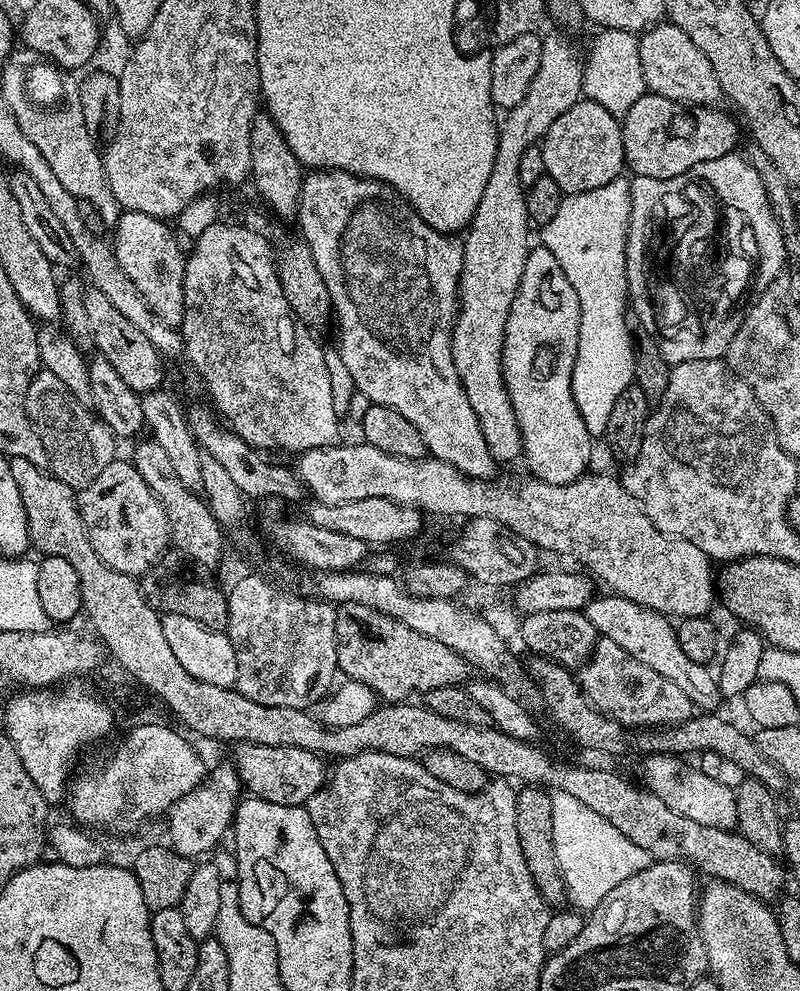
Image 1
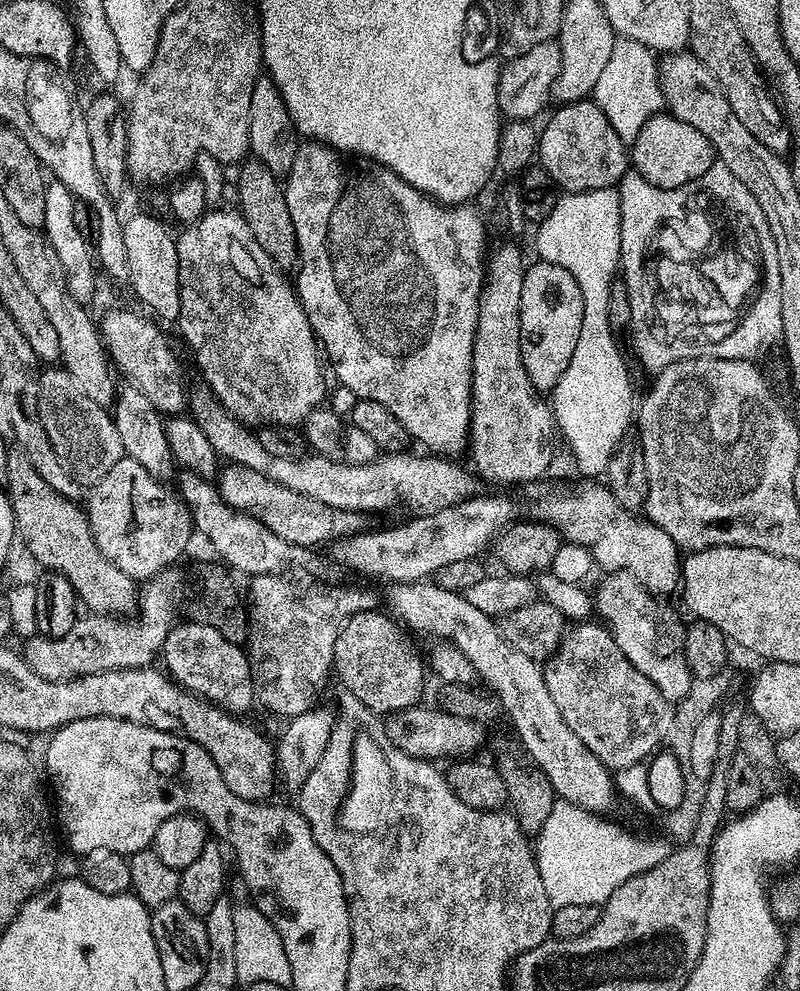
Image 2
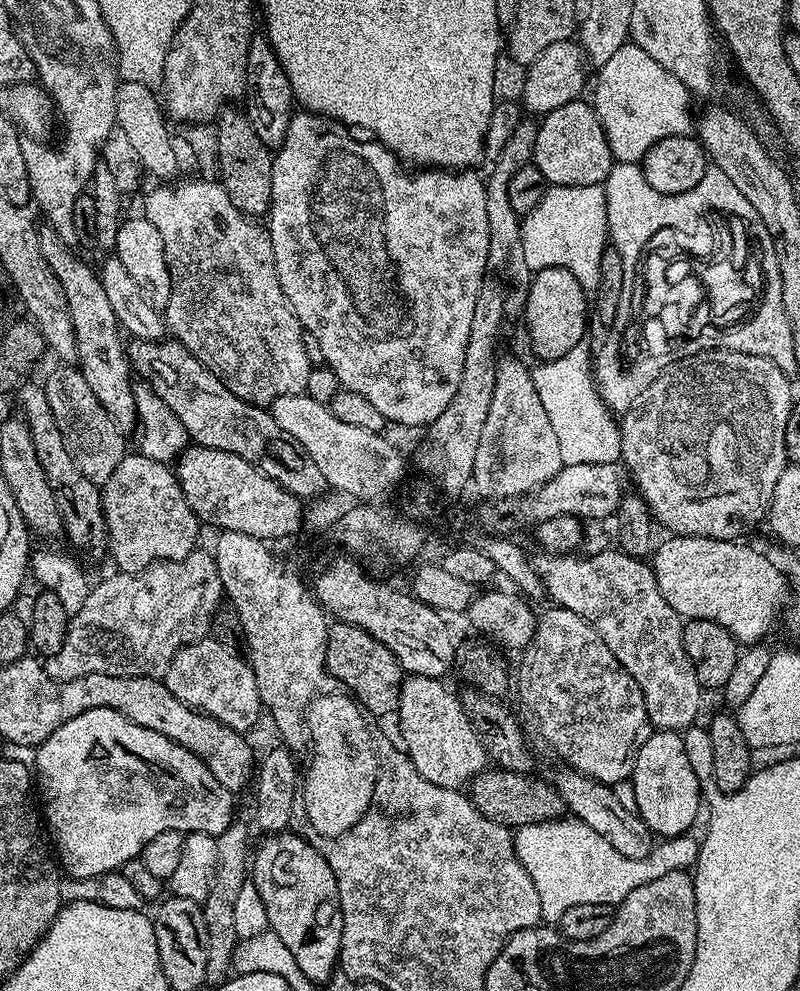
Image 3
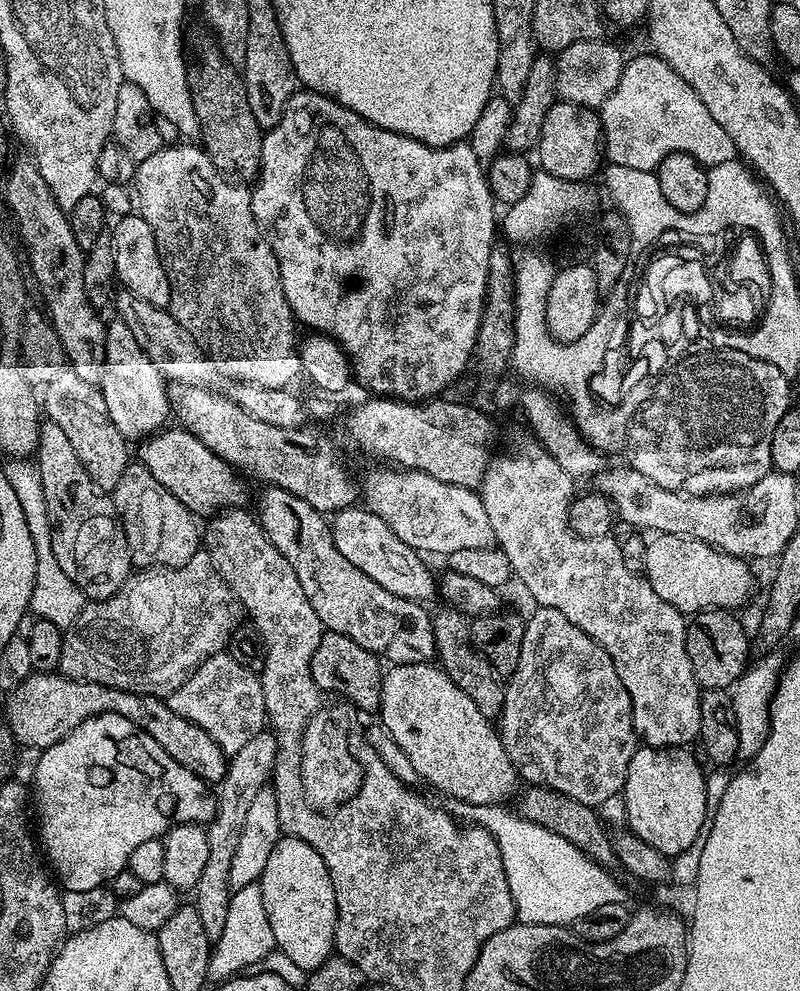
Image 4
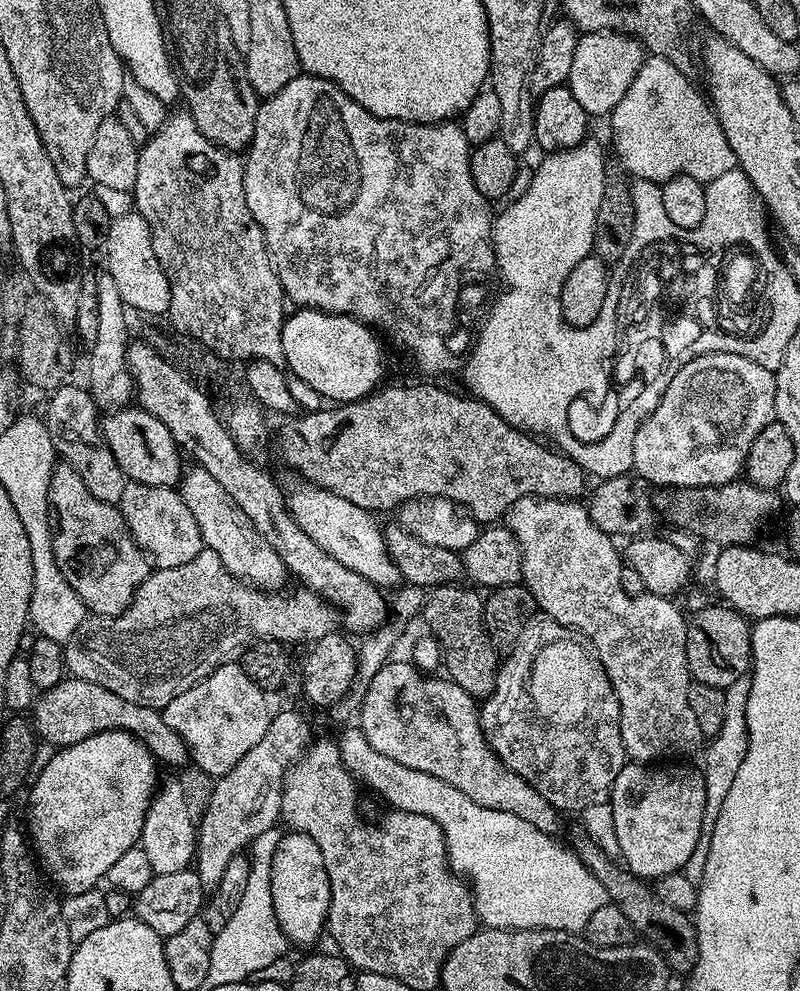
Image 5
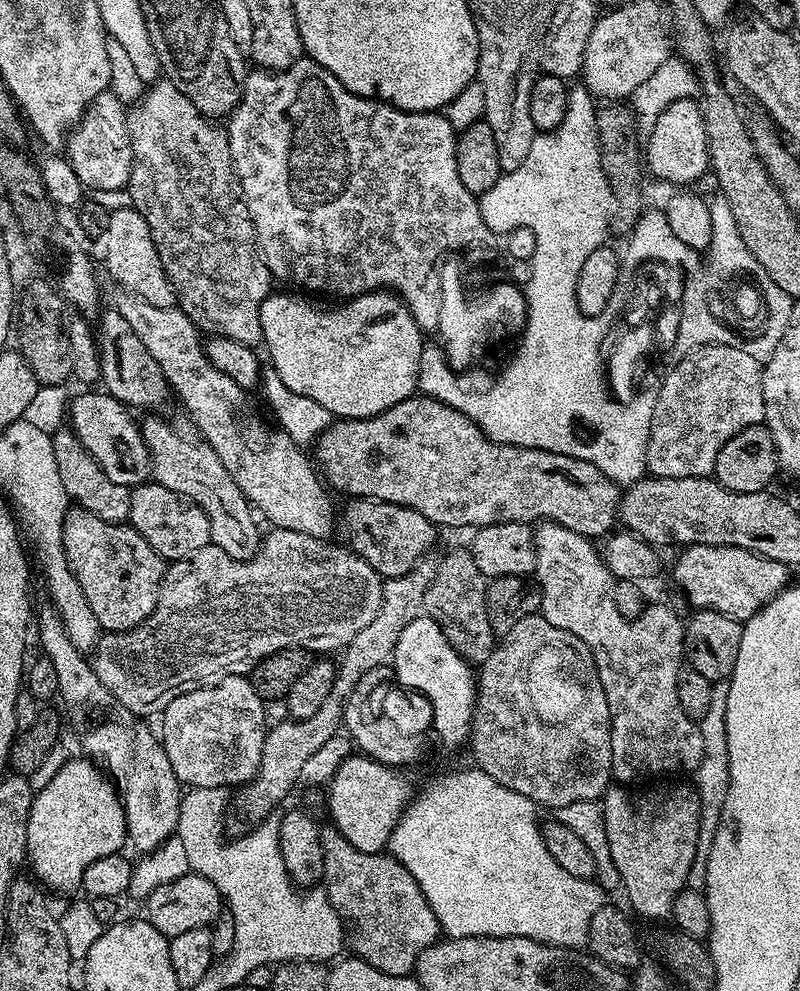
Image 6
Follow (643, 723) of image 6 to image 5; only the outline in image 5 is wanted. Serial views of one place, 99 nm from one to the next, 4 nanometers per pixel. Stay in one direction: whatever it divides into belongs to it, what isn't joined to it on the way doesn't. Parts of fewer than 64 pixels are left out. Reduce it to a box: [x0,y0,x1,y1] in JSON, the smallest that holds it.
[506,496,702,762]

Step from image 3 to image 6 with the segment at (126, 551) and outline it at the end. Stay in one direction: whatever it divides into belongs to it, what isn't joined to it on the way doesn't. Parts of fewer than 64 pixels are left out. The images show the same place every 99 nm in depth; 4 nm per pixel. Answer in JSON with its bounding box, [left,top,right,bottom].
[127,482,212,562]

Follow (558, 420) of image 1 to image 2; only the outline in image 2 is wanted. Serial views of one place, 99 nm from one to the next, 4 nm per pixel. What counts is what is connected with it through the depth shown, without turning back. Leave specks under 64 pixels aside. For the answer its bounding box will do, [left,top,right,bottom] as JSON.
[520,259,582,394]

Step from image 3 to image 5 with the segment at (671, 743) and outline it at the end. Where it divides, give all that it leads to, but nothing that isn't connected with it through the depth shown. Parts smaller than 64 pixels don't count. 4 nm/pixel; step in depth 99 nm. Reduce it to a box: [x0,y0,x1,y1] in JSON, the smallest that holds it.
[611,762,706,882]

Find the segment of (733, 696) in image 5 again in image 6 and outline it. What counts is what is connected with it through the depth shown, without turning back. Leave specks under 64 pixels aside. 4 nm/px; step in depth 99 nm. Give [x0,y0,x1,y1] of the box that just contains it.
[687,681,729,892]

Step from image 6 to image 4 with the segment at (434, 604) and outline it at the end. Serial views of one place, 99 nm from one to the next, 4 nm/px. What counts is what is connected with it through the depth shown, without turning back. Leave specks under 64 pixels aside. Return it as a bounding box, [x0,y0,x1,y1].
[431,606,504,718]

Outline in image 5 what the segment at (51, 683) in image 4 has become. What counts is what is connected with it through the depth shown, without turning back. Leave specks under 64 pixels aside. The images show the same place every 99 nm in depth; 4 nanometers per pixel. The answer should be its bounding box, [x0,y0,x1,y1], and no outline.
[30,678,190,768]

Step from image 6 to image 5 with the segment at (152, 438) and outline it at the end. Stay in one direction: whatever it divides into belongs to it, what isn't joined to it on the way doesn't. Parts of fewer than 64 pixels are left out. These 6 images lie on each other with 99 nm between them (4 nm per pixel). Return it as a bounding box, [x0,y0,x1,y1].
[178,466,290,590]

